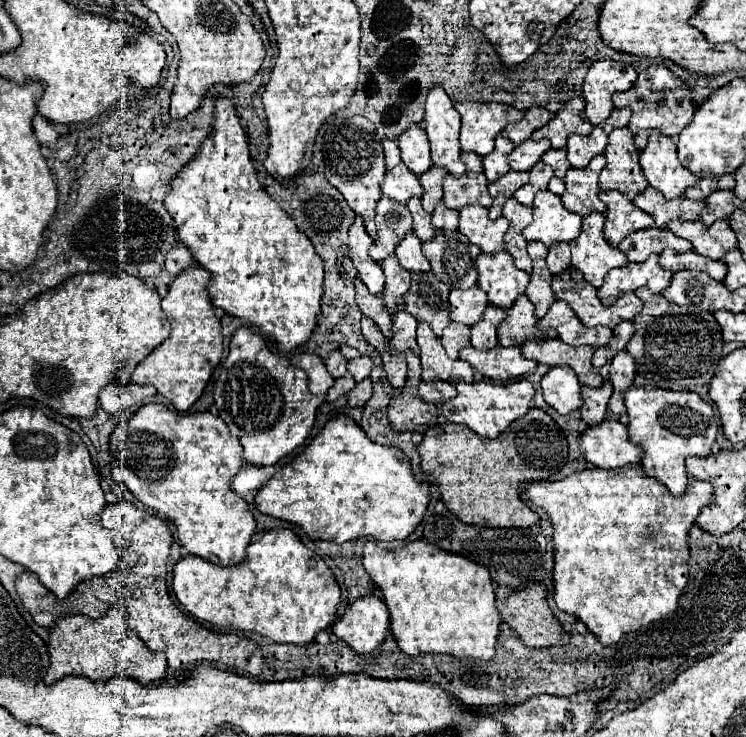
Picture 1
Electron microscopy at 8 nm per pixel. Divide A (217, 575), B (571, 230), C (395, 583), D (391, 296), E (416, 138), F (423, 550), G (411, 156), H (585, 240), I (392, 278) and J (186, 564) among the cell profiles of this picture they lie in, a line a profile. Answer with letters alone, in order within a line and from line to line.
A J
B
C F
D I
E G
H

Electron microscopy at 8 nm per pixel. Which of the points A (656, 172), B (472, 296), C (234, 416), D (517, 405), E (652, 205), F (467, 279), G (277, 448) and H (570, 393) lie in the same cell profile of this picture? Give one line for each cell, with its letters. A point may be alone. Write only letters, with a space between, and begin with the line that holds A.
A
B
C G
D
E
F
H

